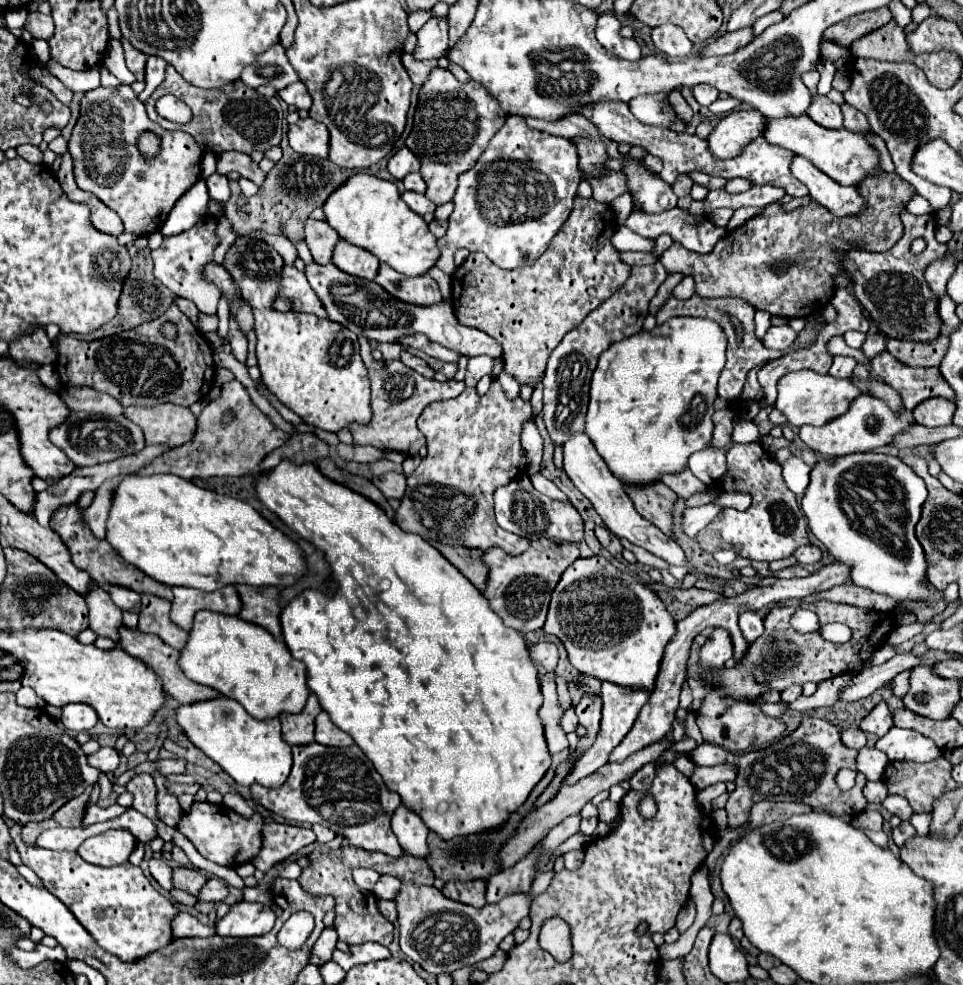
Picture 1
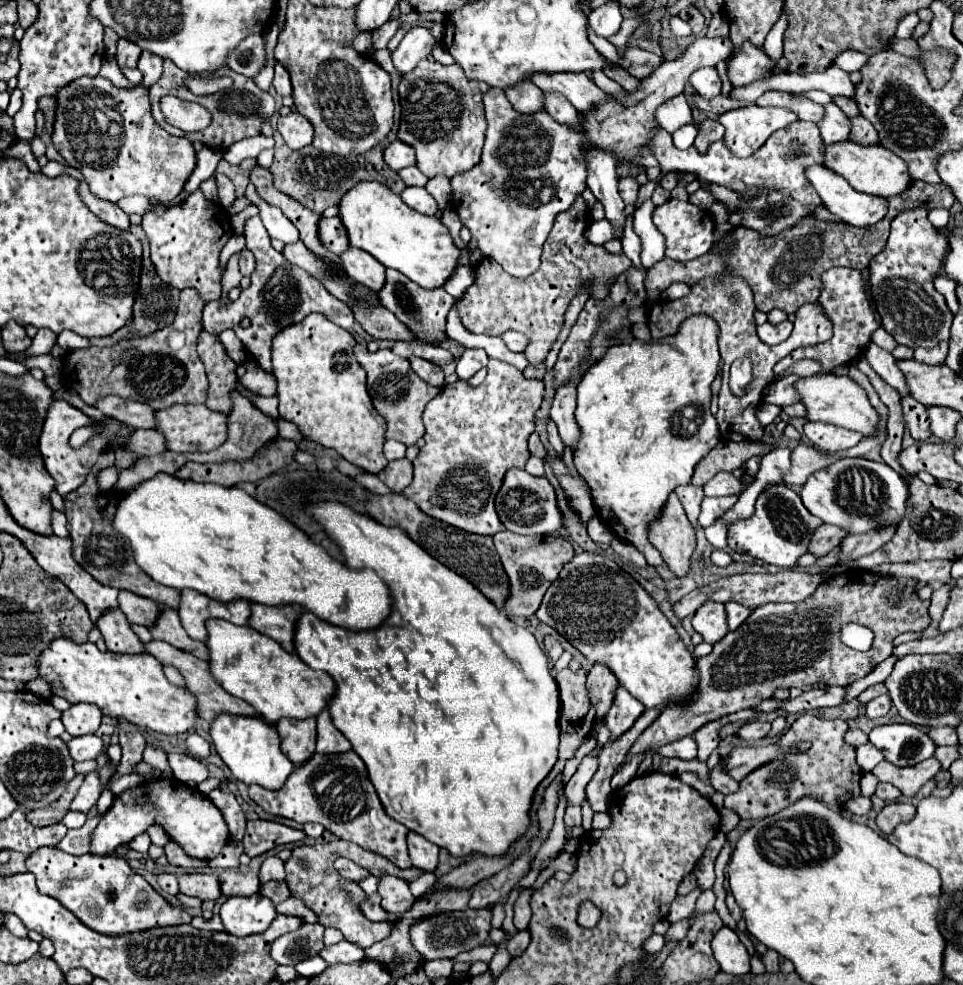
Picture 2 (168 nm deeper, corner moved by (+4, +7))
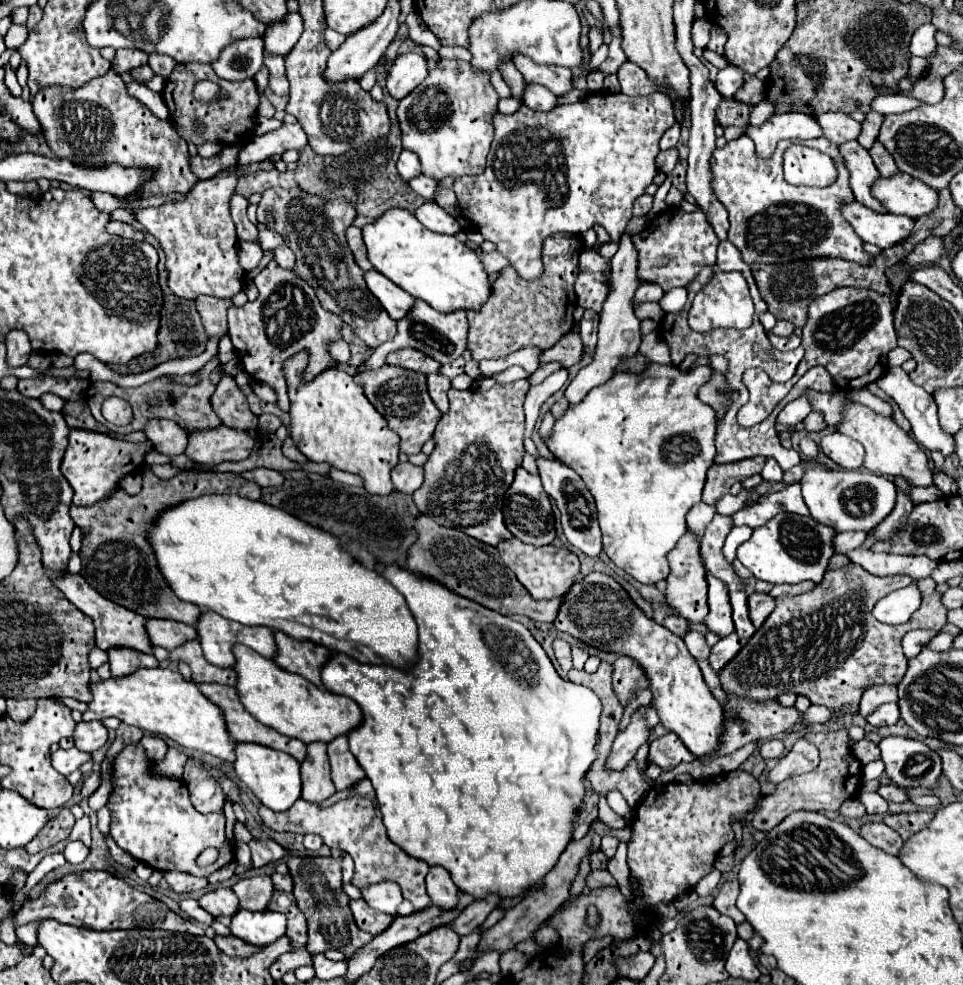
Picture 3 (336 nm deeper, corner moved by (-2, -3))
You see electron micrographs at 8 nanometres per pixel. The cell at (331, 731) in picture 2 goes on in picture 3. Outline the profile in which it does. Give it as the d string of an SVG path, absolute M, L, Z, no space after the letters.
M336 736L328 744L328 758L332 766L332 782L336 790L344 790L354 786L358 780L364 778L362 766L356 762L352 752L348 750L346 736Z

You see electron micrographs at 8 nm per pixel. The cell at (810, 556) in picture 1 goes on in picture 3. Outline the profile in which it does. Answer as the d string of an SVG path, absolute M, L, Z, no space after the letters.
M838 532L836 534L836 538L832 540L832 544L834 544L834 550L836 552L850 552L850 550L854 550L854 548L860 548L862 546L862 542L866 540L866 532Z

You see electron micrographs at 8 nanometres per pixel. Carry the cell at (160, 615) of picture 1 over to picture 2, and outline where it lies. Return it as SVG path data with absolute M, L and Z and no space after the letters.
M164 608L164 614L160 614L160 622L156 622L156 626L152 626L150 632L152 632L154 640L168 642L174 648L180 648L184 652L190 652L190 654L194 654L200 660L210 660L208 646L204 646L202 642L192 640L186 634L186 630L180 626L178 612L172 612L172 608Z

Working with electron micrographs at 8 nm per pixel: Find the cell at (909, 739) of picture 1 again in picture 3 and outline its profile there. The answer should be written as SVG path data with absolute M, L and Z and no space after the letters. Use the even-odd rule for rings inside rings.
M888 736L878 742L878 748L882 752L882 760L886 764L886 774L892 782L896 782L900 788L916 788L916 786L936 786L940 774L942 774L942 760L936 750L928 748L920 740L912 738L900 738L900 736ZM914 764L924 764L926 770L920 776L910 776L908 768Z

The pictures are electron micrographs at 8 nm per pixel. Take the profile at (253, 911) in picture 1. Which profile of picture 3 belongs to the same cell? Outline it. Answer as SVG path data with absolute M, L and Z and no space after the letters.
M238 910L232 916L230 930L236 938L246 940L248 944L266 946L278 940L286 932L286 916L282 912L250 912L250 910Z

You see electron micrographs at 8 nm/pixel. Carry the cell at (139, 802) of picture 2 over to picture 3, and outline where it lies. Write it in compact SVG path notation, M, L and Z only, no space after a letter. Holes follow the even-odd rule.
M140 744L126 746L114 762L114 790L108 800L112 812L110 836L114 842L140 862L146 862L158 870L180 870L192 876L210 876L224 864L234 860L234 848L224 846L226 840L226 818L222 814L200 814L192 802L186 786L180 780L170 780L162 776L152 776L150 762ZM216 846L220 848L220 858L206 866L196 866L196 856L204 850Z

